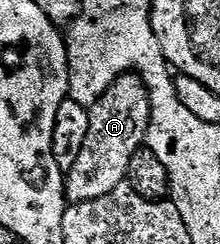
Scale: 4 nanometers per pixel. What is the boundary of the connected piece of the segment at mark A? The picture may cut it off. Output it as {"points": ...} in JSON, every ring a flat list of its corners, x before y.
{"points":[[128,74,116,76,115,81,105,90,100,100,89,109,87,114,89,130,85,134,81,154,77,154,77,162,73,162,73,170,69,170,65,174,65,196,71,204,84,204,90,200,101,198,127,180,127,171,133,158,147,143,152,103,153,96,147,91,141,76]]}

